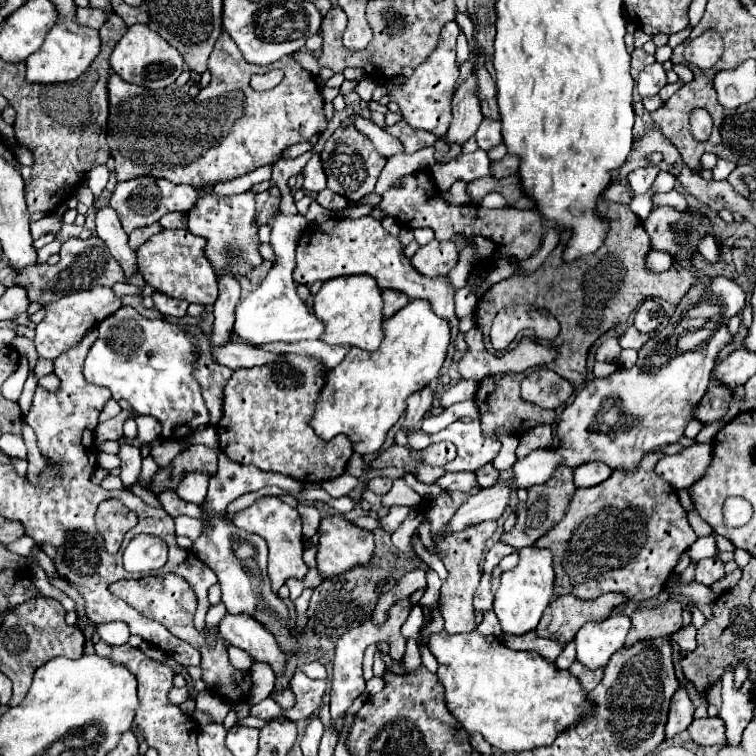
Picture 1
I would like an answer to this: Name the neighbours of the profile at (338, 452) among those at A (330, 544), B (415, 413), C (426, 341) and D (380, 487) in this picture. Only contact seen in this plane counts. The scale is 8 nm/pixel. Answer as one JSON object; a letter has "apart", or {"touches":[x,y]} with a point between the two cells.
{"A":"apart","B":"apart","C":{"touches":[315,413]},"D":"apart"}

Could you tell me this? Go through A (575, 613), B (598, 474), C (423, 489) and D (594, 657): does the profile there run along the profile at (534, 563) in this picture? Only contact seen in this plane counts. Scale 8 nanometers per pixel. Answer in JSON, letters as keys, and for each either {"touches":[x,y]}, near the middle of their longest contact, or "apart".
{"A":{"touches":[544,612]},"B":"apart","C":"apart","D":"apart"}

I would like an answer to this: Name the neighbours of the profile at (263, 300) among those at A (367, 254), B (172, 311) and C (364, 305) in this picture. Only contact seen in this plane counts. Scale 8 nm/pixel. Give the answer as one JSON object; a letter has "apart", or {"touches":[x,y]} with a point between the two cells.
{"A":{"touches":[295,255]},"B":"apart","C":{"touches":[321,320]}}

